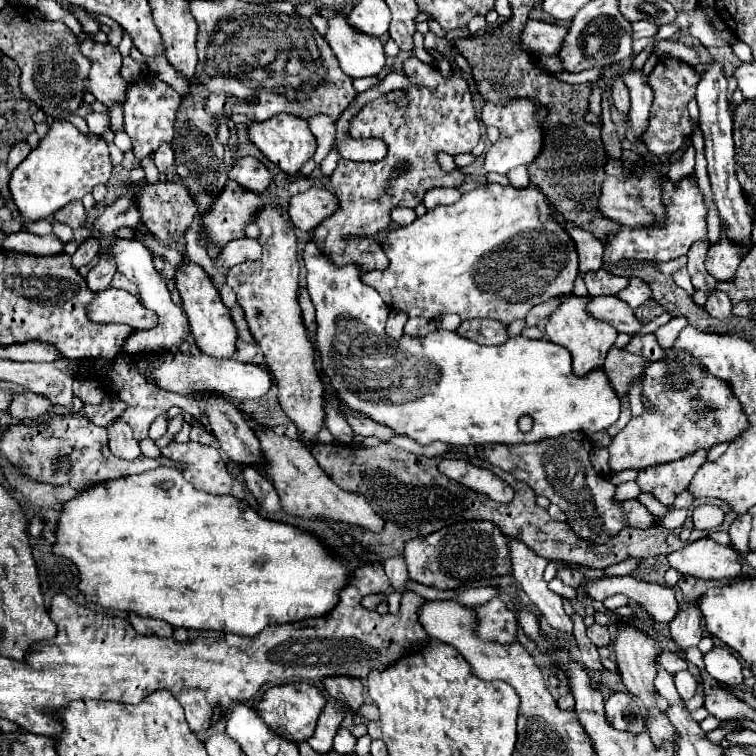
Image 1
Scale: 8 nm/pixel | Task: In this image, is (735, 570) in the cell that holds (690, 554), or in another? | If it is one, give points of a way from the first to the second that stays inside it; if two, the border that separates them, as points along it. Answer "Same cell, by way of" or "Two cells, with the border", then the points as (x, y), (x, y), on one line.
Same cell, by way of (713, 559)

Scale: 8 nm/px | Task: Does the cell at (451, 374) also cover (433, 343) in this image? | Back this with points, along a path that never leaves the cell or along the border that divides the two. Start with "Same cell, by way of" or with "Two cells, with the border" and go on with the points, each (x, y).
Same cell, by way of (449, 358)

